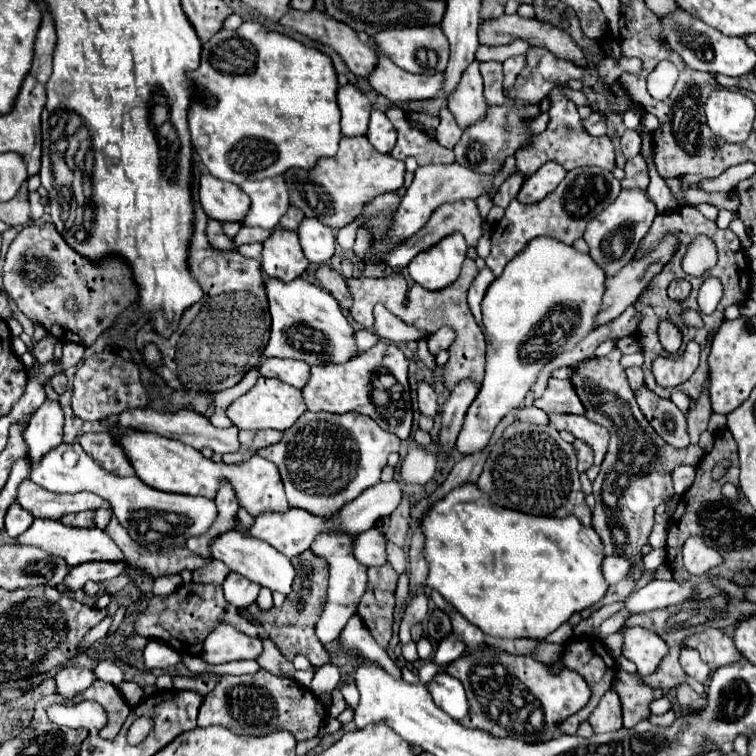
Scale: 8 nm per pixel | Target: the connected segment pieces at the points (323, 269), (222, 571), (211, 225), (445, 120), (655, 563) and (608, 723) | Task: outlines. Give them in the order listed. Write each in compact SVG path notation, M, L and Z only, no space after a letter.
M319 265L319 269L315 271L315 279L319 281L319 285L323 289L327 289L337 301L341 301L343 297L349 297L349 289L347 283L343 279L343 275L339 271L335 271L331 265Z
M213 561L211 565L207 565L203 569L195 569L193 581L195 583L223 583L227 573L229 573L229 569L221 561Z
M209 219L209 221L207 221L207 239L209 239L209 243L211 243L215 249L235 249L233 243L231 243L231 239L229 239L225 233L223 233L223 239L221 239L221 233L223 233L221 223Z
M443 111L441 113L441 123L437 127L437 141L445 147L453 147L457 143L457 137L459 137L459 131L453 129L455 127L455 121L453 121L453 115L449 111Z
M653 549L649 555L643 557L643 571L657 569L665 561L665 549Z
M609 689L601 697L599 705L589 715L589 723L591 723L595 733L609 733L609 731L617 731L617 729L623 727L621 703L619 703L619 697L617 697L617 693L613 689Z

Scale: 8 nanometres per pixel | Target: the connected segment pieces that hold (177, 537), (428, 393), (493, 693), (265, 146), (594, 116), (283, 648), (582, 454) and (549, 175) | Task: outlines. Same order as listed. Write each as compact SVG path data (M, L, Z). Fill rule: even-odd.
M63 443L57 449L51 449L51 453L45 453L41 461L31 461L29 479L53 493L91 491L107 499L119 523L145 549L183 547L189 537L207 533L209 525L217 521L215 501L209 501L207 497L157 491L145 485L139 477L117 477L113 473L107 473L81 449L79 443L71 443L71 445Z
M427 381L417 383L417 401L419 401L421 413L431 415L431 417L437 413L437 393Z
M431 591L433 601L443 609L453 623L453 635L461 637L465 643L465 655L447 665L445 673L459 679L467 691L471 703L471 713L461 723L467 727L479 727L493 735L505 737L513 735L523 741L547 741L557 735L557 721L577 713L591 697L589 685L585 679L569 669L551 673L549 667L541 661L505 653L493 653L493 647L485 643L485 633L475 629L465 617L461 617L437 591Z
M245 21L235 33L233 31L219 31L215 33L201 51L201 65L195 71L189 71L189 79L195 83L199 91L199 99L195 99L195 105L189 107L189 129L191 129L191 143L195 147L195 153L199 155L199 161L209 169L209 173L221 181L231 181L231 183L243 183L243 181L255 181L255 179L265 179L265 177L275 177L285 173L291 167L301 167L301 169L313 169L315 161L319 157L331 157L337 153L339 139L341 139L341 129L339 129L339 107L337 107L337 73L333 69L331 59L311 47L305 47L301 41L287 37L277 31L265 29L261 23L255 21ZM205 95L215 97L215 105L205 103Z
M591 113L587 119L583 119L583 123L585 123L587 133L603 135L607 131L607 121L605 121L605 115L601 115L601 113Z
M307 549L305 553L299 553L297 557L291 557L293 567L297 569L297 577L293 581L293 589L287 595L283 607L279 609L269 609L263 611L257 603L247 607L247 613L263 627L263 631L269 635L269 639L277 645L277 649L289 659L293 661L295 655L305 655L313 667L319 667L323 663L329 661L329 653L327 649L319 643L319 639L315 637L315 623L319 619L321 607L325 603L325 589L327 589L327 569L325 569L325 561L321 561L321 557L317 557L311 549Z
M573 441L575 449L579 451L579 463L577 463L577 469L579 473L587 471L591 465L593 465L593 449L589 449L589 445L585 445L585 441Z
M547 161L537 173L533 173L531 177L525 177L517 199L521 203L541 201L545 195L549 195L559 185L559 181L565 177L565 173L567 171L563 169L563 165L557 165L557 161L553 161L553 163Z

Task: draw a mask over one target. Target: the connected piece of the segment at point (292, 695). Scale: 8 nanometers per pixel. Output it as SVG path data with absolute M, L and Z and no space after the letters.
M259 669L253 675L223 675L211 693L203 697L199 707L197 725L223 725L239 735L265 735L275 729L287 729L299 741L313 739L323 723L323 705L307 689L301 691L297 681L277 677L267 669Z

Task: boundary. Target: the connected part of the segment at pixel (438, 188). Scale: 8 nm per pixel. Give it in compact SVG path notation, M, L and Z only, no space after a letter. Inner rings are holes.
M425 165L419 167L415 171L413 183L411 187L405 191L403 201L399 205L399 211L395 215L395 223L393 229L387 233L389 237L385 239L385 243L389 245L397 245L401 241L405 241L407 237L415 235L429 219L429 215L441 205L441 203L449 203L449 201L459 201L459 199L477 199L481 197L481 193L489 193L489 189L493 187L495 181L495 173L473 173L471 169L465 169L463 165Z

